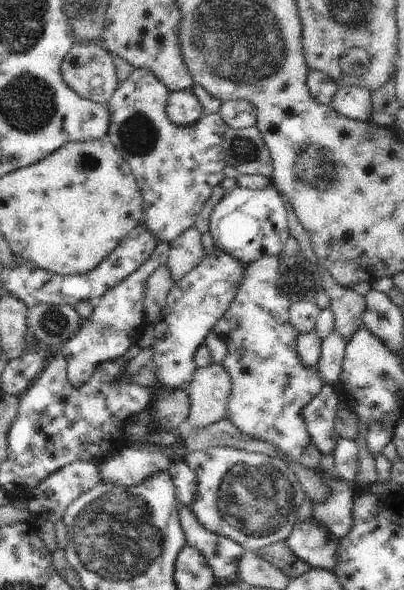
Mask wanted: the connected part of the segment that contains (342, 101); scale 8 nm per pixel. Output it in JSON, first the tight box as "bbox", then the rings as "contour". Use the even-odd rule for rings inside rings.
{"bbox":[329,85,373,122],"contour":[[[351,85],[339,87],[329,106],[340,115],[361,122],[370,120],[373,112],[370,91]]]}

